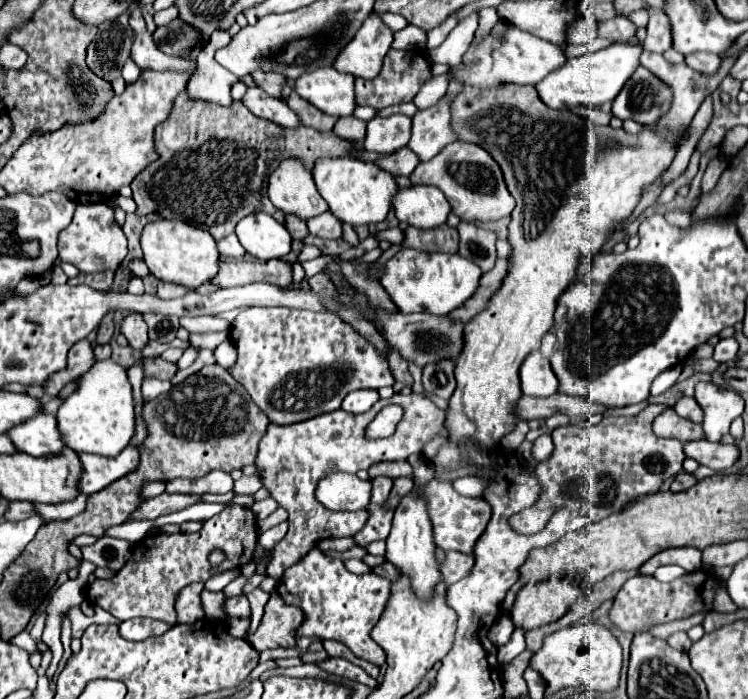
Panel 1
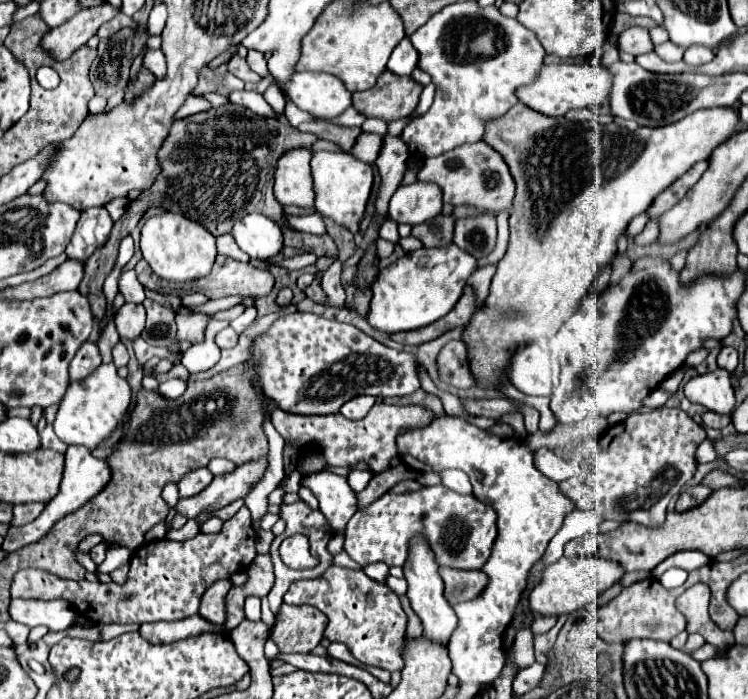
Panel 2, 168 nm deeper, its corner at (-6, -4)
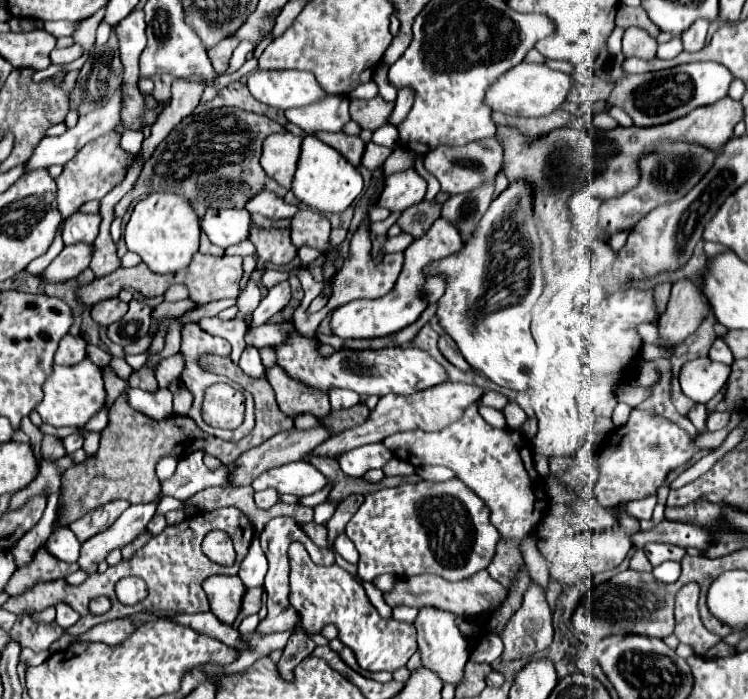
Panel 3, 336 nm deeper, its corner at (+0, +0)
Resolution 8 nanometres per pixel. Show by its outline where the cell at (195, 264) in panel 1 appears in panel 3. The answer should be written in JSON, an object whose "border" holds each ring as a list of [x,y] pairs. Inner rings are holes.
{"border":[[[151,193],[133,207],[123,237],[127,249],[141,255],[143,263],[153,269],[153,273],[175,273],[185,269],[191,257],[197,253],[199,235],[199,217],[193,213],[193,207],[189,201],[185,201],[185,197],[177,193]]]}

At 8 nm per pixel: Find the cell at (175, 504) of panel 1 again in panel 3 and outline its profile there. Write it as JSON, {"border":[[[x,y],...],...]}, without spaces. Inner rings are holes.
{"border":[[[323,421],[313,427],[313,429],[289,429],[289,431],[281,431],[277,435],[273,435],[269,441],[261,443],[259,447],[253,447],[249,451],[245,451],[235,463],[237,463],[237,469],[235,469],[235,479],[233,479],[233,485],[251,485],[251,481],[255,477],[259,477],[265,469],[273,469],[273,465],[285,465],[285,463],[291,463],[291,461],[301,461],[301,457],[305,453],[309,453],[311,449],[315,449],[317,445],[321,445],[325,439],[331,437],[331,431],[329,427],[323,425]]]}

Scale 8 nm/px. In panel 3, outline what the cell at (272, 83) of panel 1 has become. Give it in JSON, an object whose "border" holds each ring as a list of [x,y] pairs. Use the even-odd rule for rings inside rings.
{"border":[[[233,35],[233,37],[225,37],[225,41],[217,43],[217,47],[209,49],[207,55],[209,59],[213,61],[213,69],[217,69],[219,75],[225,73],[225,69],[229,67],[229,59],[231,59],[231,53],[233,49],[239,45],[239,39]]]}

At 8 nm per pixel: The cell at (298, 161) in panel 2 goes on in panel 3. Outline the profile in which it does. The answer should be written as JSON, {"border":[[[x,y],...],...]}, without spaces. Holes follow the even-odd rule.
{"border":[[[289,131],[269,135],[261,149],[261,167],[281,187],[289,189],[301,151],[301,137]]]}

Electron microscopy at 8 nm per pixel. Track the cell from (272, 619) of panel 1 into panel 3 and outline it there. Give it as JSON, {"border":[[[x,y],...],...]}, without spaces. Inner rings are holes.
{"border":[[[301,627],[295,629],[295,633],[291,635],[291,639],[287,641],[285,649],[283,649],[283,655],[277,663],[277,669],[279,669],[279,675],[283,681],[293,681],[293,669],[299,665],[301,659],[305,659],[307,655],[311,655],[315,649],[315,643],[303,633]]]}

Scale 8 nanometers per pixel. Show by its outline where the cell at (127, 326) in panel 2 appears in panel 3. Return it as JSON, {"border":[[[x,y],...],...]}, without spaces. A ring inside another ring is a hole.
{"border":[[[111,297],[105,301],[99,301],[97,305],[91,307],[91,317],[93,321],[97,321],[99,325],[107,327],[115,321],[119,321],[127,311],[127,303],[123,303],[119,297]]]}

